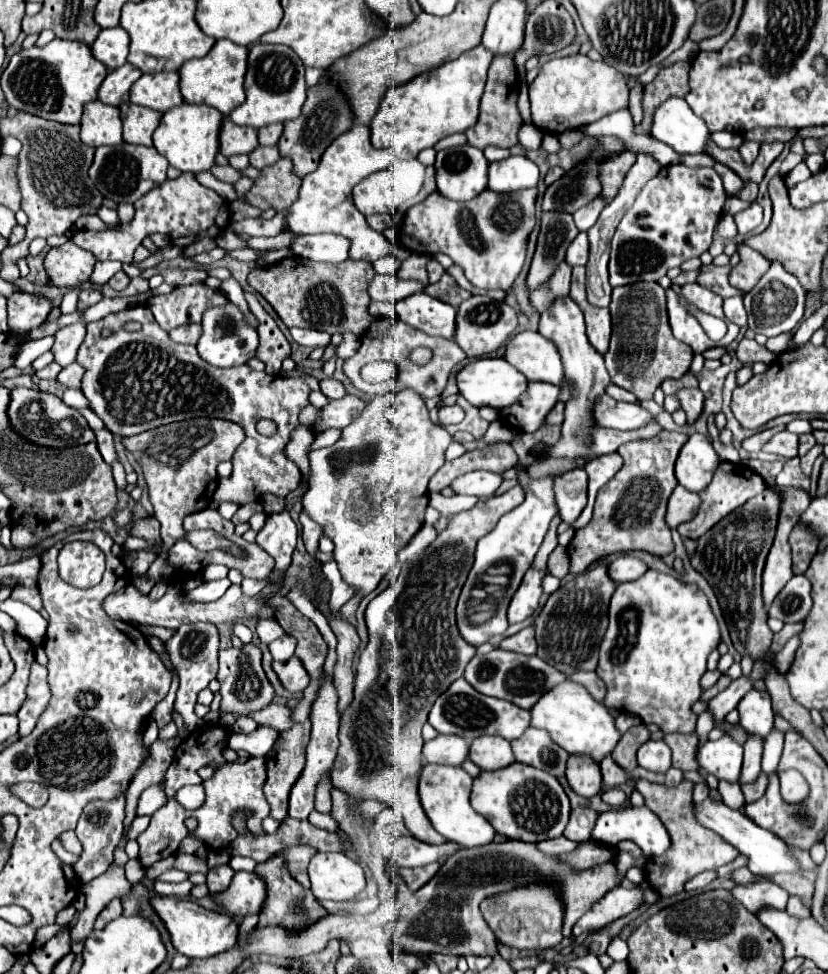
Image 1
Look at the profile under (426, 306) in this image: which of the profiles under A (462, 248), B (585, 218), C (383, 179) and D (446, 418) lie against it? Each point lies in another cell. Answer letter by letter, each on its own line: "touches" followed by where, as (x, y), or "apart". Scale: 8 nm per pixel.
A: apart
B: apart
C: apart
D: apart

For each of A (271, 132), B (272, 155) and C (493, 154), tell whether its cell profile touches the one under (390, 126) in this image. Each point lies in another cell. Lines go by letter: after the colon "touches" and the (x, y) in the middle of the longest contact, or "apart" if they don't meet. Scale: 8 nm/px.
A: apart
B: apart
C: apart

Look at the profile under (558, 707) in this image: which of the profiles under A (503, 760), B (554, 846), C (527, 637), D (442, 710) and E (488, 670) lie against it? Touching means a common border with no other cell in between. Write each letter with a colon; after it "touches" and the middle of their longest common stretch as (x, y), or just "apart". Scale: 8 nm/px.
A: apart
B: apart
C: apart
D: touches (531, 718)
E: touches (547, 693)

